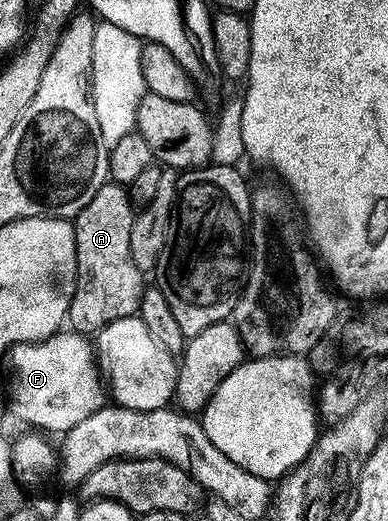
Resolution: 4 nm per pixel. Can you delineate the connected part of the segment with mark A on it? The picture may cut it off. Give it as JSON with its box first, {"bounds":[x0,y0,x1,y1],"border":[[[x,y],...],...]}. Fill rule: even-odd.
{"bounds":[68,182,144,334],"border":[[[107,182],[104,186],[100,186],[100,190],[96,190],[96,194],[92,194],[92,202],[88,202],[88,206],[84,206],[84,210],[80,210],[80,214],[73,217],[76,278],[68,313],[68,324],[73,331],[96,334],[104,326],[137,313],[144,287],[144,281],[142,281],[144,274],[136,266],[136,262],[132,262],[132,249],[128,246],[135,215],[136,209],[130,203],[129,191],[121,184]]]}

